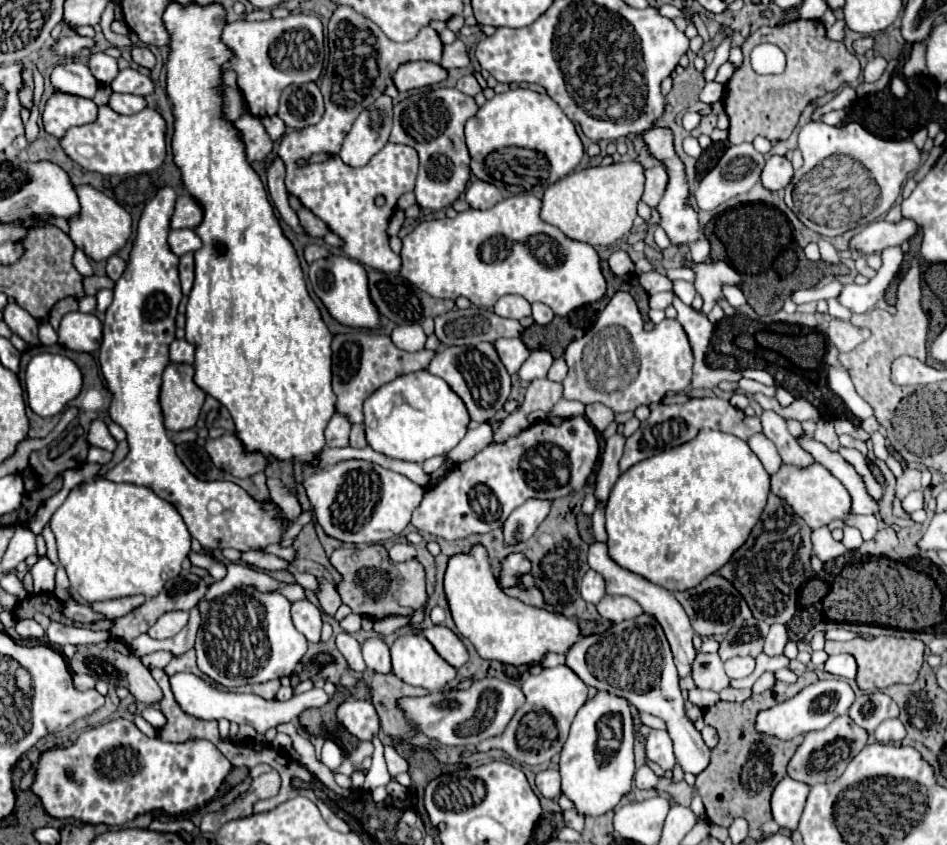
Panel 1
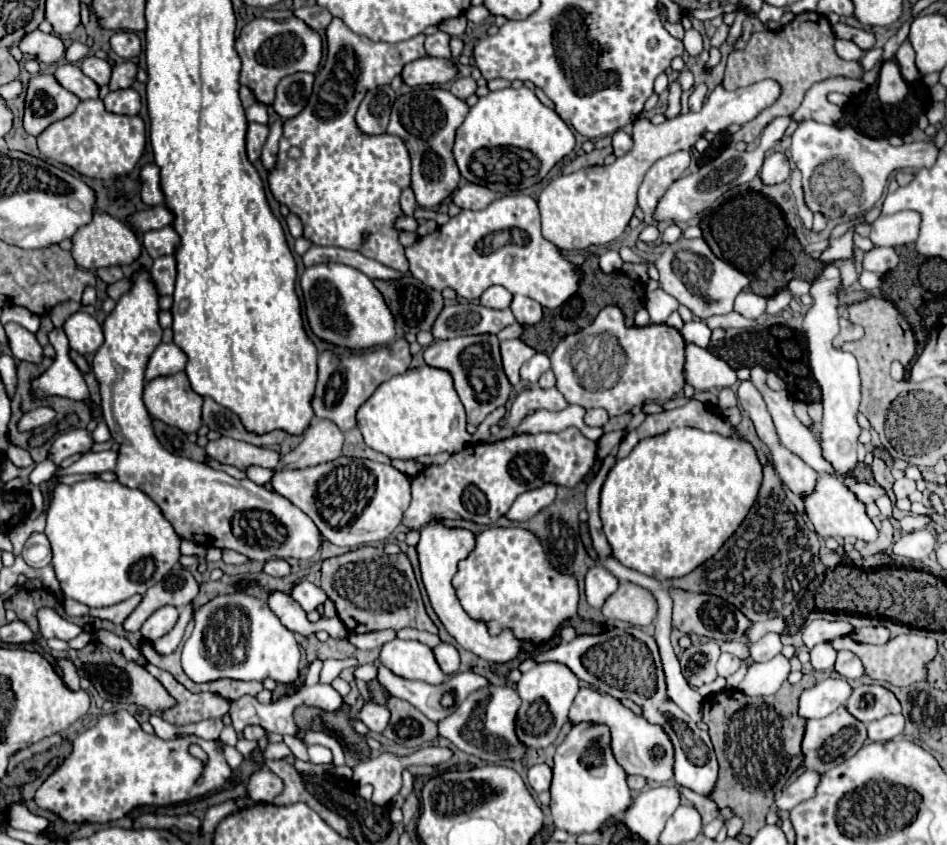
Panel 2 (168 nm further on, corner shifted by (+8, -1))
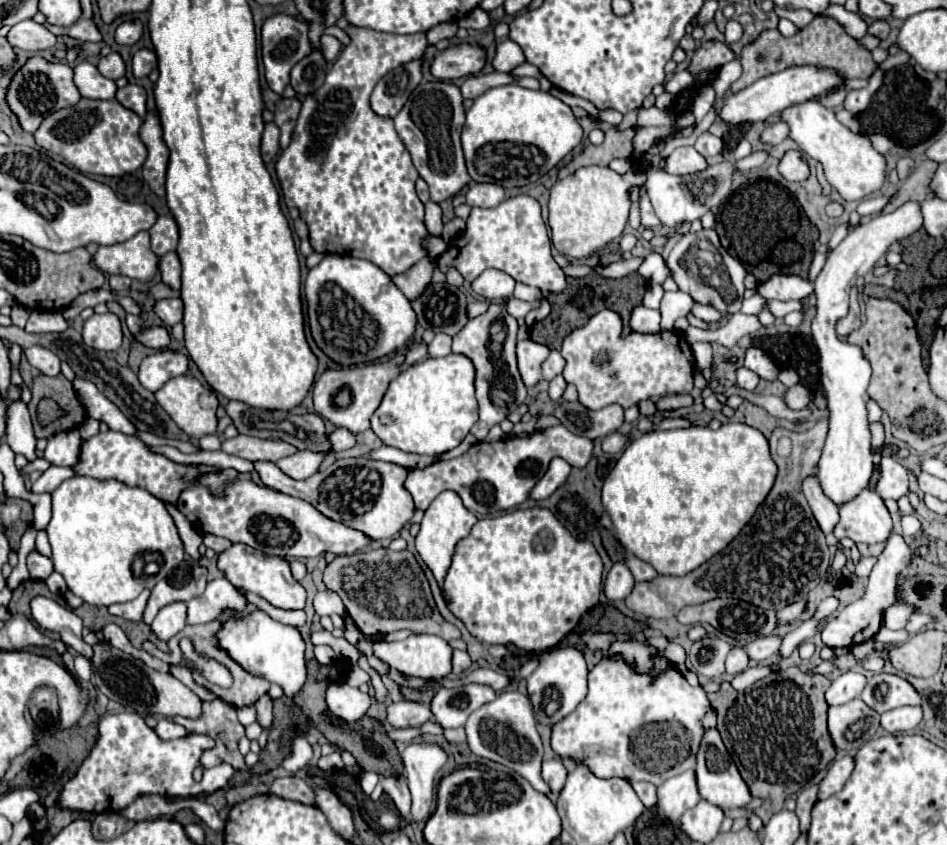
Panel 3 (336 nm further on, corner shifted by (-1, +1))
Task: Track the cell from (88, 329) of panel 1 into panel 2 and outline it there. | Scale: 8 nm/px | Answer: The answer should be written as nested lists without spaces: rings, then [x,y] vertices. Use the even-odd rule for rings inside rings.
[[[76,312],[64,322],[64,332],[70,340],[70,348],[80,354],[94,354],[104,344],[102,326],[94,316],[86,312]]]

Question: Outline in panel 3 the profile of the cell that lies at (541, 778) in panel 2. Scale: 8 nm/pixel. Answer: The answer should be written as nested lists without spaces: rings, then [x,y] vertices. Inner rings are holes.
[[[553,758],[553,760],[543,762],[541,776],[543,776],[543,780],[549,784],[551,792],[553,792],[553,794],[559,794],[561,788],[563,788],[563,784],[565,784],[565,778],[567,778],[567,770],[565,770],[561,758]]]

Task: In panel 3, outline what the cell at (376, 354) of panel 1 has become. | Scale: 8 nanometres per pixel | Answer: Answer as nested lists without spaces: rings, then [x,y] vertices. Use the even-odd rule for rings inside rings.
[[[397,352],[385,362],[363,362],[355,366],[341,366],[341,368],[327,368],[319,380],[315,382],[313,388],[313,402],[315,402],[315,412],[333,426],[343,426],[353,434],[365,432],[369,428],[369,420],[373,412],[377,410],[389,382],[399,376],[401,366],[405,362],[405,354]]]

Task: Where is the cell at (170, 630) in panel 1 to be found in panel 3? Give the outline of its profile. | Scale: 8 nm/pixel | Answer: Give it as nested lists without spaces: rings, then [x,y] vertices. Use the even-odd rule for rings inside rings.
[[[173,602],[167,604],[165,608],[159,610],[155,616],[151,630],[157,634],[161,640],[169,640],[175,634],[179,634],[185,628],[185,602]]]

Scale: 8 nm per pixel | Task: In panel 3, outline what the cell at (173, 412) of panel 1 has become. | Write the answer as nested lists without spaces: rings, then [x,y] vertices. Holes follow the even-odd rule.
[[[177,376],[177,378],[171,378],[169,382],[165,382],[163,388],[159,388],[155,392],[155,400],[175,420],[175,424],[185,434],[189,434],[191,438],[201,438],[205,434],[213,434],[215,428],[217,428],[217,416],[215,416],[217,406],[219,406],[217,394],[211,388],[203,386],[193,376]]]

